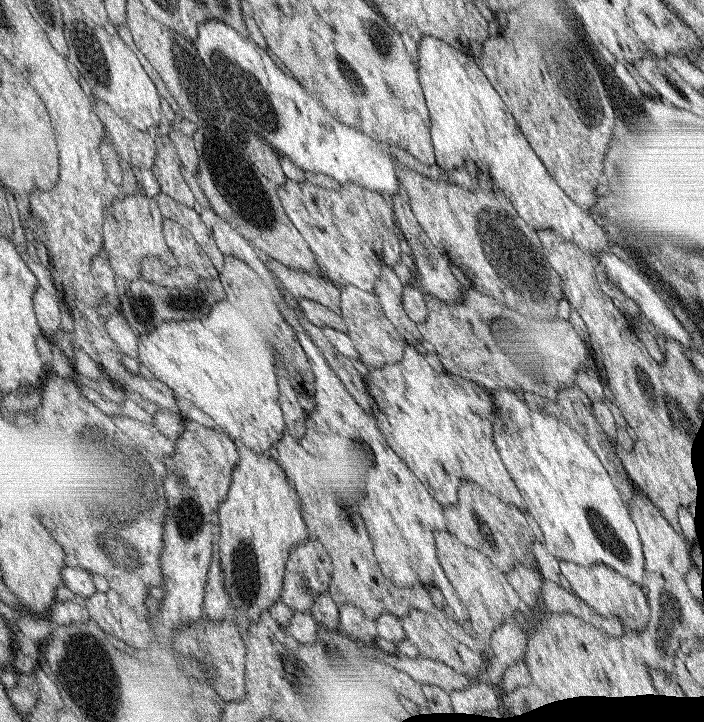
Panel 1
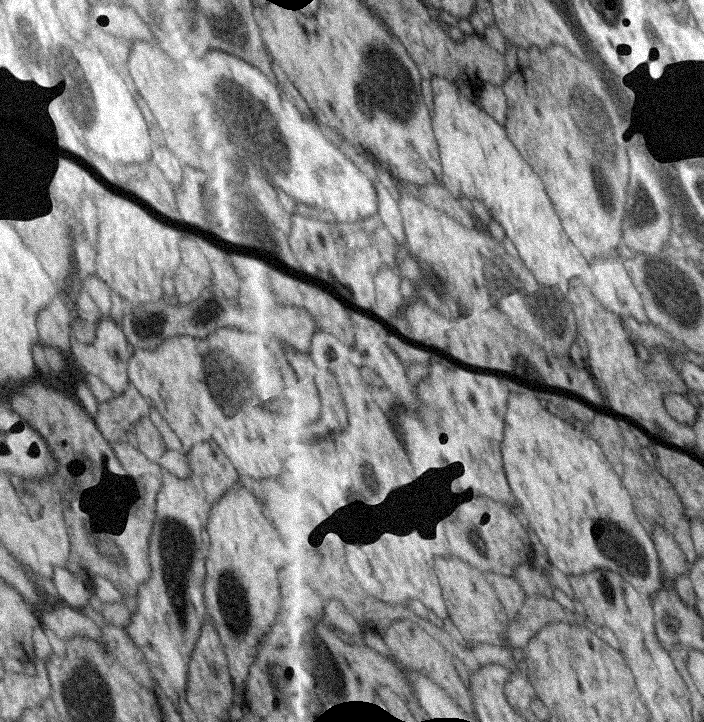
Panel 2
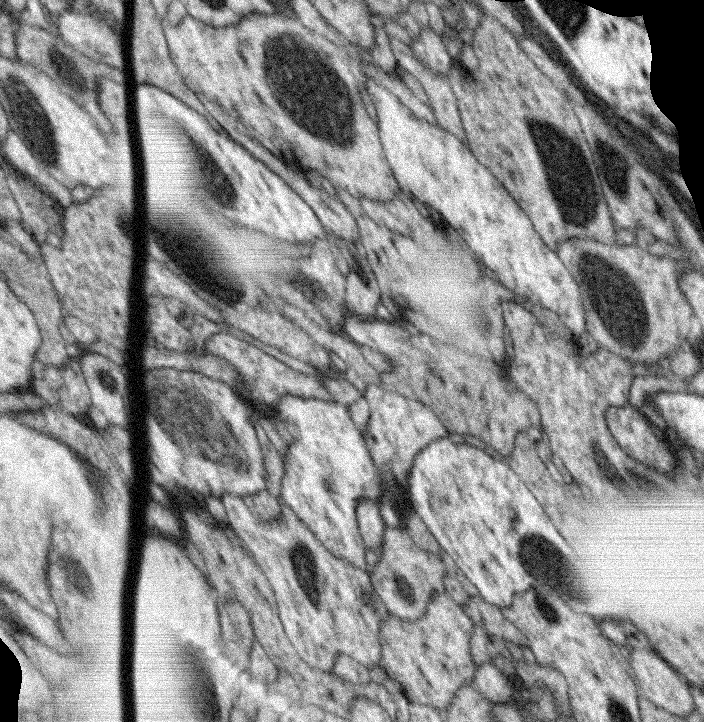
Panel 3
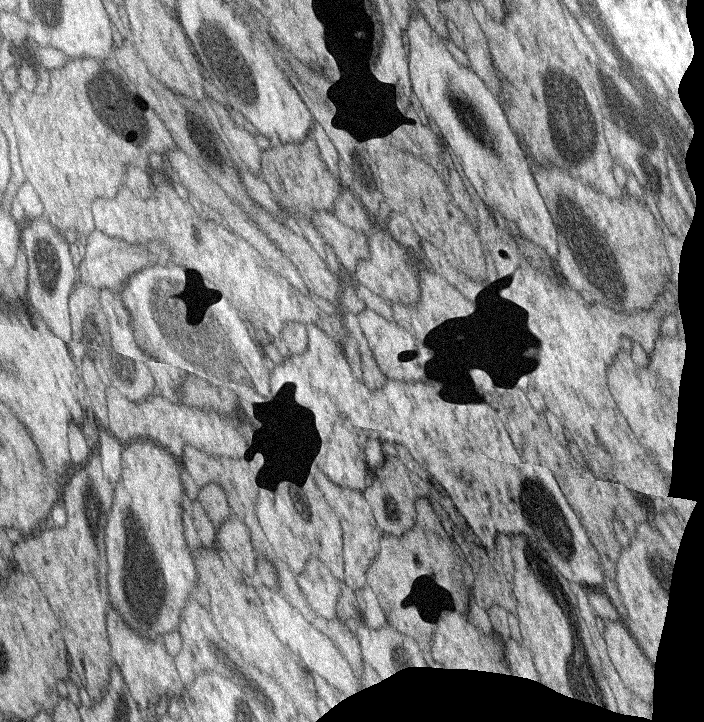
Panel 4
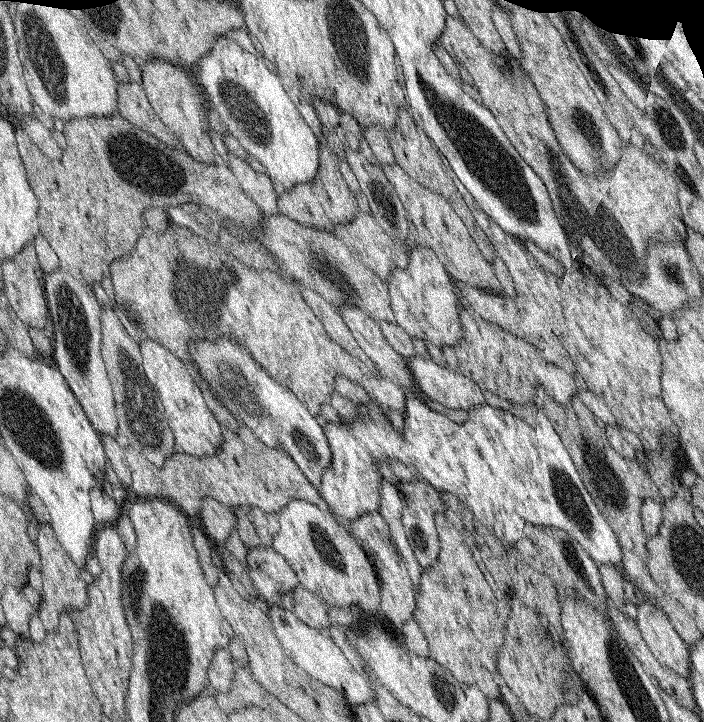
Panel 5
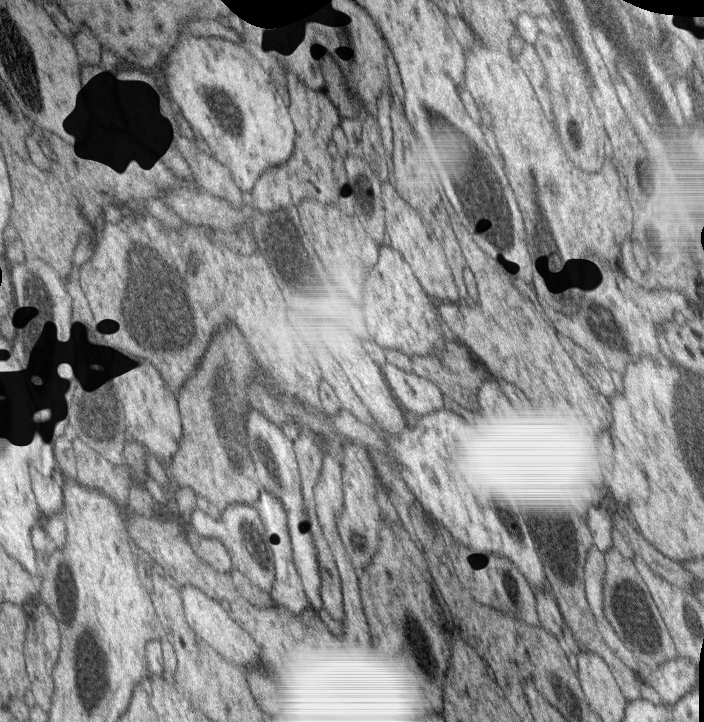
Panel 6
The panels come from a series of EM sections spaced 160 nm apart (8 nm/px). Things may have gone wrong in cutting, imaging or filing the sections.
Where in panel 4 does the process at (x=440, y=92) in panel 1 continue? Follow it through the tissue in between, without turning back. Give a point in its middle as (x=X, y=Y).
(x=473, y=124)

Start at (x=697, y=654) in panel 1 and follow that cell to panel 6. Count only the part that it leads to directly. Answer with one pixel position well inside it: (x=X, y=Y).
(x=599, y=688)

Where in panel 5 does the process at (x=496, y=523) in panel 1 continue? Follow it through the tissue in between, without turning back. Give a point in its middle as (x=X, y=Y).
(x=423, y=501)

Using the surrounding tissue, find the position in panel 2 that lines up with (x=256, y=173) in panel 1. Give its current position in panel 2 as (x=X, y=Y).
(x=270, y=222)

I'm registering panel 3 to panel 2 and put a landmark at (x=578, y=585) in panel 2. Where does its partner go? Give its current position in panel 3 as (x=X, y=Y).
(x=524, y=627)

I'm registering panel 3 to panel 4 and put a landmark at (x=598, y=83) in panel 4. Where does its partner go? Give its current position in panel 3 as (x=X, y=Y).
(x=577, y=115)

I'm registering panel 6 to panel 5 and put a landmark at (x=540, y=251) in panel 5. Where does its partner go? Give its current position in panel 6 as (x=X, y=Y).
(x=517, y=289)

